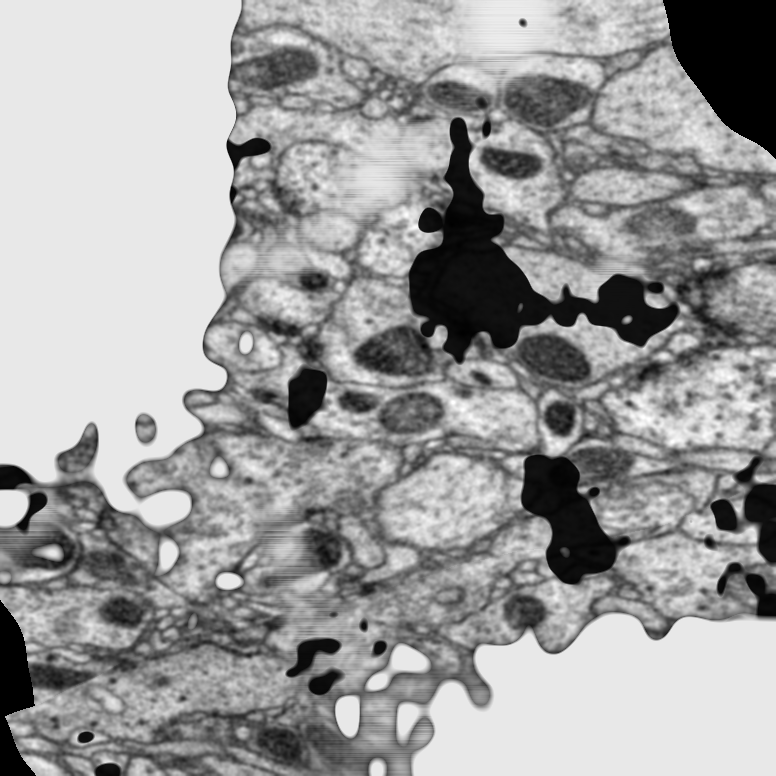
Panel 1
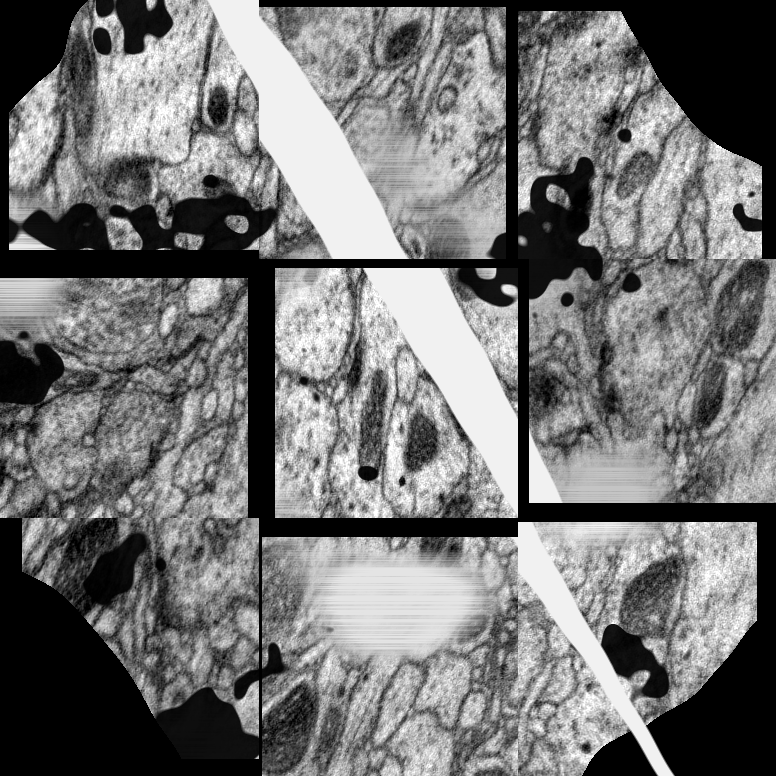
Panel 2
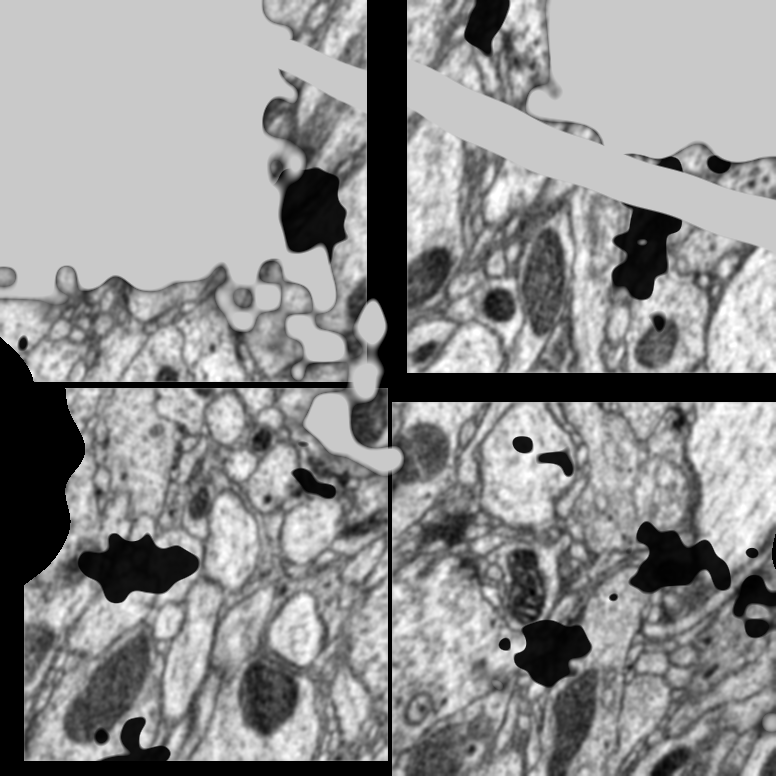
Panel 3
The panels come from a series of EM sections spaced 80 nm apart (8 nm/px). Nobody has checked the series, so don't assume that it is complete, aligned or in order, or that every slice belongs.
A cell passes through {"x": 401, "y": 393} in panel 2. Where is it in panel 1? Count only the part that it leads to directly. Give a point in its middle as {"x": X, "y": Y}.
{"x": 491, "y": 373}

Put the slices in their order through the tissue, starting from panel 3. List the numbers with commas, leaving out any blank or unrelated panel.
3, 1, 2

